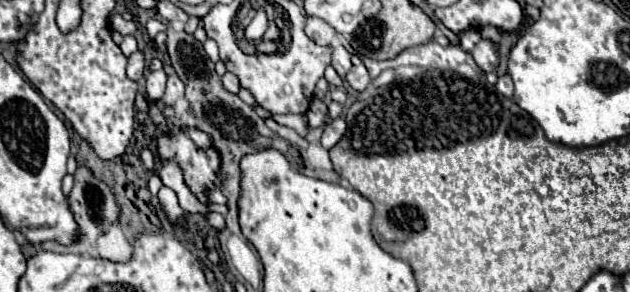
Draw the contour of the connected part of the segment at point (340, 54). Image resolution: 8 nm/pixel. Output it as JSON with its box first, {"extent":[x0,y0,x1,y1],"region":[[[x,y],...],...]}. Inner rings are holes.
{"extent":[332,44,352,78],"region":[[[336,44],[334,46],[334,52],[332,52],[332,66],[336,68],[336,72],[344,78],[348,74],[348,70],[352,68],[352,62],[350,62],[350,54],[348,50],[342,46],[342,44]]]}

